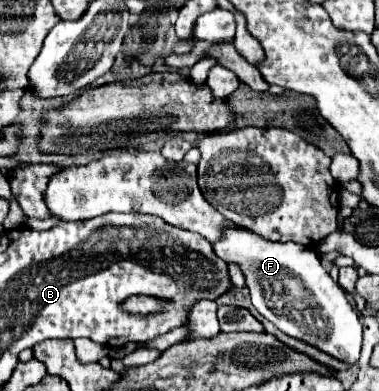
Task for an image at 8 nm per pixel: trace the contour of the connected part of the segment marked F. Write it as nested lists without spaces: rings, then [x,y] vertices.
[[[233,227],[223,231],[223,239],[215,243],[213,249],[223,261],[241,265],[251,291],[251,303],[279,331],[305,341],[347,365],[359,361],[363,335],[359,315],[341,287],[323,269],[311,247],[301,247],[297,243],[271,243],[253,231]]]

